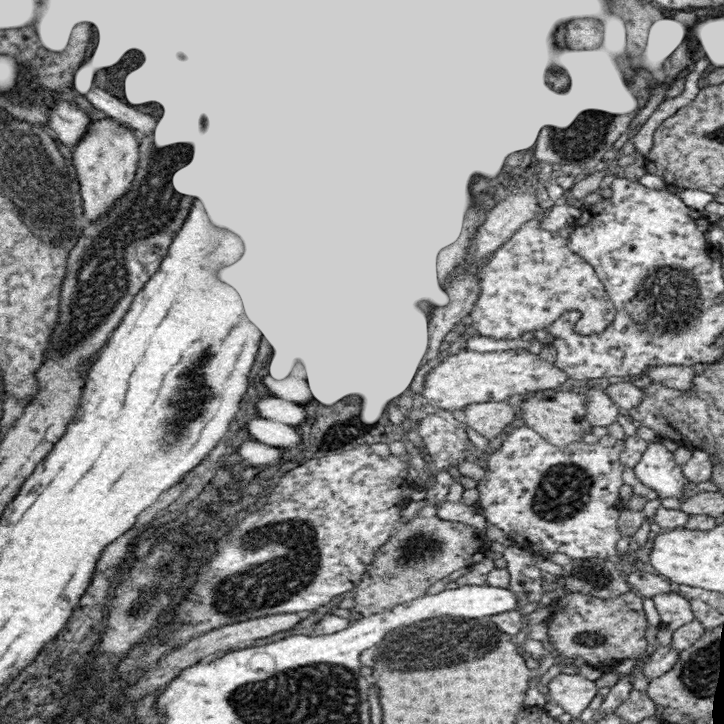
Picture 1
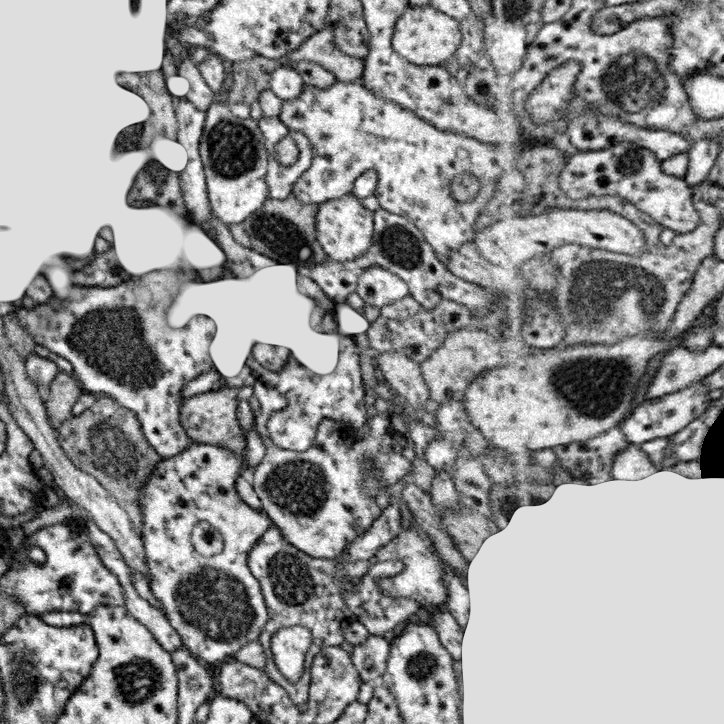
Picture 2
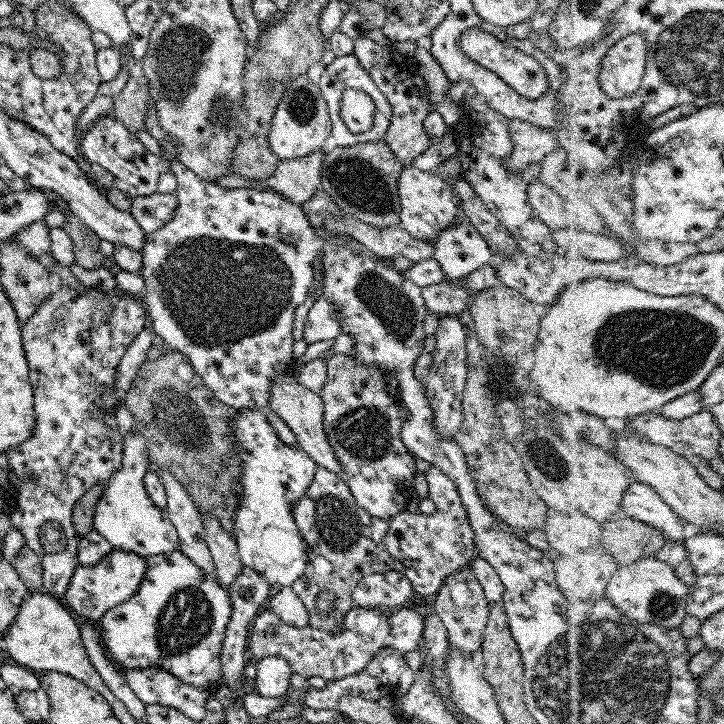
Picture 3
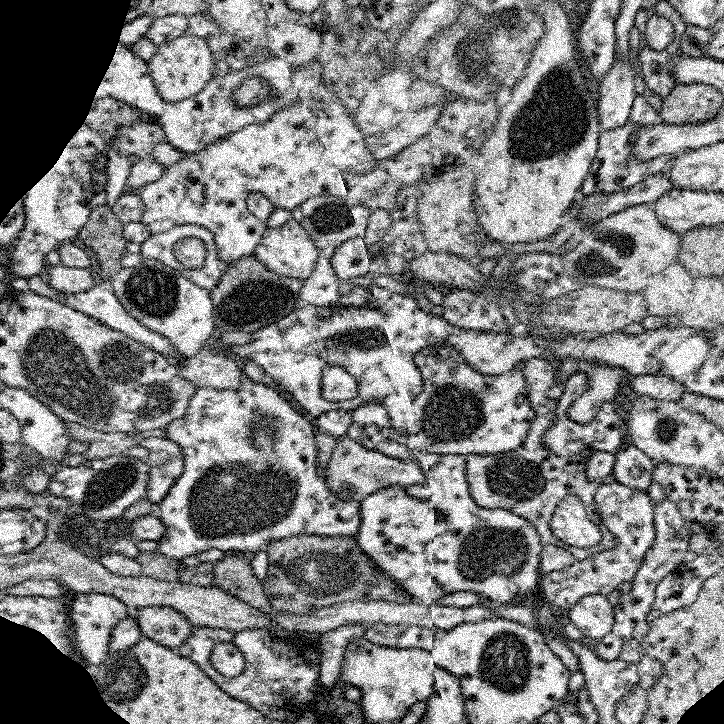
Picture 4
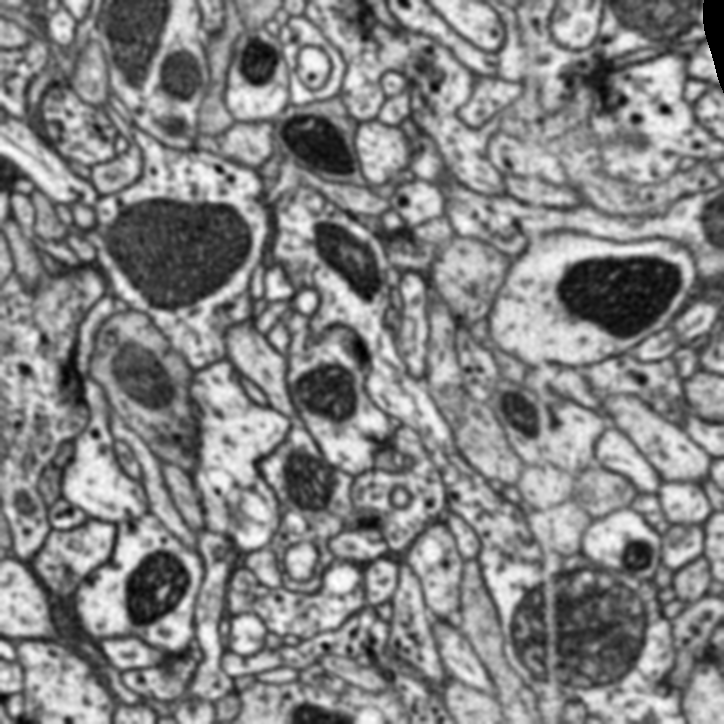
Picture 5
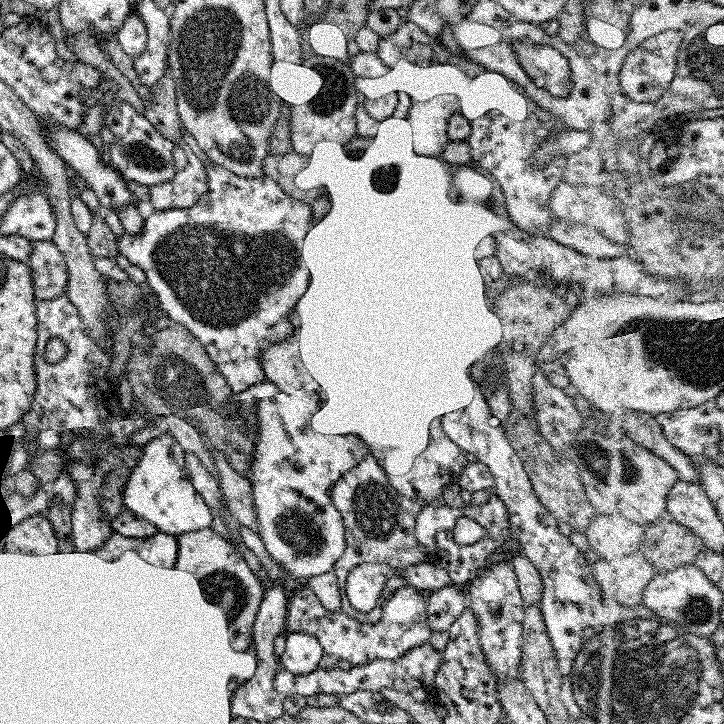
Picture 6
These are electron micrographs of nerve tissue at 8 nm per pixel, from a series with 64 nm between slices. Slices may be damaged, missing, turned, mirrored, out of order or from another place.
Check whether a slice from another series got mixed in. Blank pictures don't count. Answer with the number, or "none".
1

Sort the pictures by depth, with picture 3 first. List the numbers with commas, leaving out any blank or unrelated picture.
3, 5, 6, 4, 2

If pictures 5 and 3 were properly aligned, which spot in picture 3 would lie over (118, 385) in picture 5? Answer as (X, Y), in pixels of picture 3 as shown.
(150, 421)

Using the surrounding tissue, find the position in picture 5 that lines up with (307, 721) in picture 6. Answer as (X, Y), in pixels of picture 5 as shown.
(256, 699)

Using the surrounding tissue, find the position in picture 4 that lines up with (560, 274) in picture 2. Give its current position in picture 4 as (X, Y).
(443, 79)

